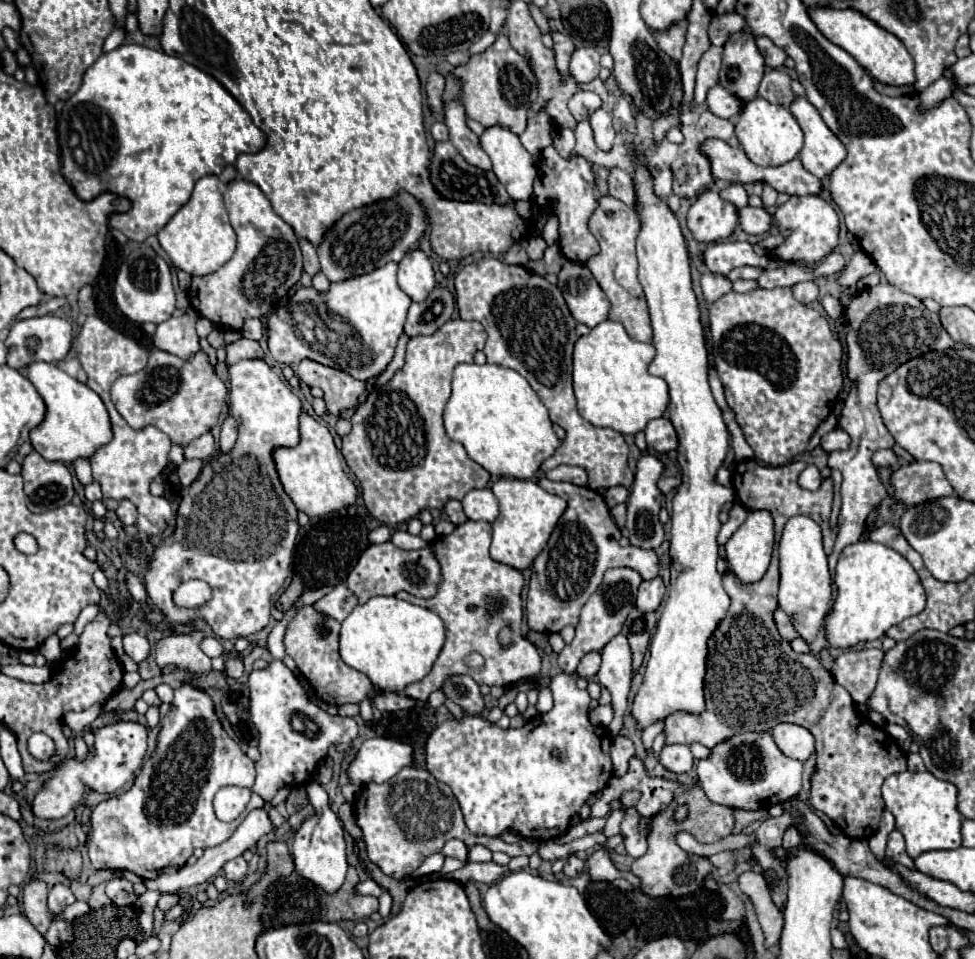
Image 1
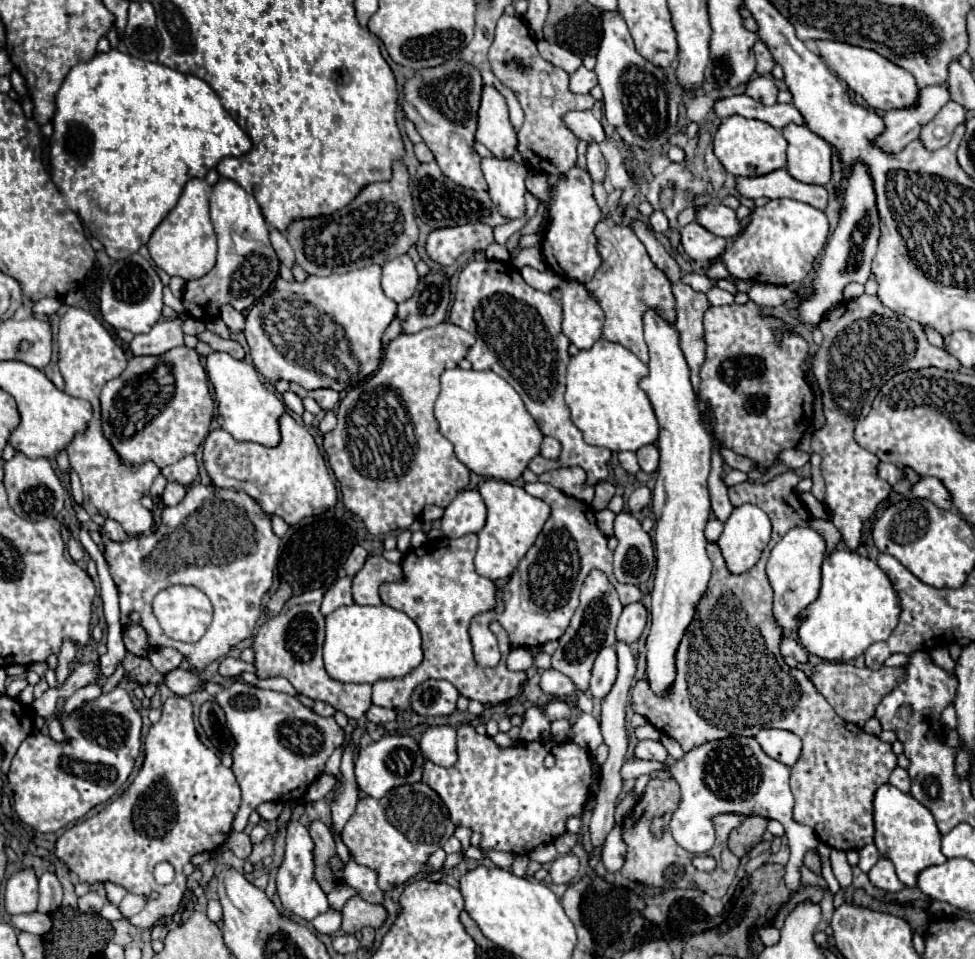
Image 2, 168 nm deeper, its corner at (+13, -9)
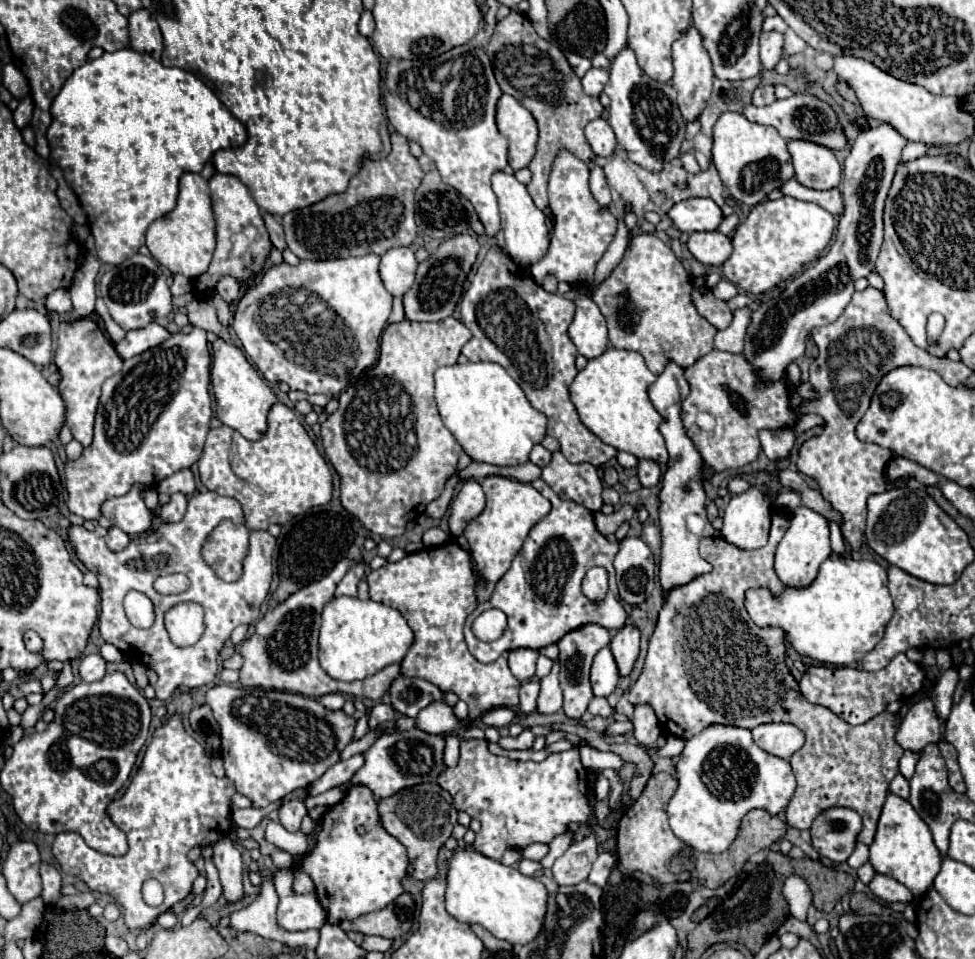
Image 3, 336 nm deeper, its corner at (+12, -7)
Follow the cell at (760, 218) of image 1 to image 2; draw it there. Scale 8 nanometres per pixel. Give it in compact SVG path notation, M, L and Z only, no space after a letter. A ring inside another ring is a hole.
M706 205L696 211L696 223L700 223L704 229L708 229L714 235L720 235L724 239L736 237L740 233L740 221L736 219L736 213L724 205Z

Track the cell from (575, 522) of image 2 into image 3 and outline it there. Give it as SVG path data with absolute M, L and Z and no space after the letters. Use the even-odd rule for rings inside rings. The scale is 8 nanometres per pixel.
M535 479L531 485L551 501L551 511L529 531L515 563L513 560L509 571L496 584L491 601L481 603L465 623L467 647L471 655L481 663L493 663L503 651L513 651L519 647L541 649L545 645L557 643L565 633L585 625L585 621L597 621L607 629L619 629L627 621L613 569L613 559L617 555L619 543L609 541L597 531L593 513L583 505L561 499L543 479ZM520 556L523 557L523 563L519 563ZM593 565L603 565L609 571L609 595L603 603L591 603L581 593L581 579ZM493 608L506 614L507 633L503 633L503 637L495 641L479 641L471 631L471 623L479 613Z

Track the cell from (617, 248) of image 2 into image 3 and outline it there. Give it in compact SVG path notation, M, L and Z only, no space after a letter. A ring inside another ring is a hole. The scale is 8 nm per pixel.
M641 233L641 235L631 237L621 263L611 271L611 275L591 289L591 299L599 305L601 313L607 319L609 343L617 349L631 349L631 351L641 353L647 367L655 375L659 375L669 359L685 369L693 365L693 361L701 359L705 353L713 349L713 337L717 329L709 321L705 321L693 307L691 297L689 297L691 287L693 287L693 279L689 277L685 267L677 261L671 247L665 245L655 235Z

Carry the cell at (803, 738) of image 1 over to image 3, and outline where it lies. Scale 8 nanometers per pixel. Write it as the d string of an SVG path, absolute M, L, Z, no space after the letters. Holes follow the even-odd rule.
M789 723L759 725L751 733L753 733L755 743L763 751L767 751L775 757L781 757L781 759L789 759L795 751L799 751L805 745L803 731Z

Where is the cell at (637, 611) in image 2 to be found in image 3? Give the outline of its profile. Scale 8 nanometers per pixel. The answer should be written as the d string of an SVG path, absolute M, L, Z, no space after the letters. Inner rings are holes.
M625 625L617 631L617 635L611 639L611 653L619 665L621 675L629 675L631 667L639 655L639 639L641 631L637 625Z

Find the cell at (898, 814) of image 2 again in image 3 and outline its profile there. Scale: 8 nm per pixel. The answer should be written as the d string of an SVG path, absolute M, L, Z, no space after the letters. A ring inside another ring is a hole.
M889 793L885 799L879 825L877 825L877 833L875 833L875 841L871 843L869 853L871 853L869 861L873 869L877 873L885 873L901 881L913 893L913 897L921 897L927 893L943 861L939 849L935 847L929 825L917 815L917 811L913 809L909 801L901 799L895 793Z

